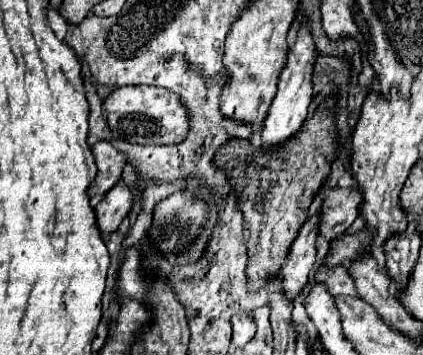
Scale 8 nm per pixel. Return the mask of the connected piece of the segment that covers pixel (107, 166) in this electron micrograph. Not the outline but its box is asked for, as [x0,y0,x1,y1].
[88,140,126,196]

